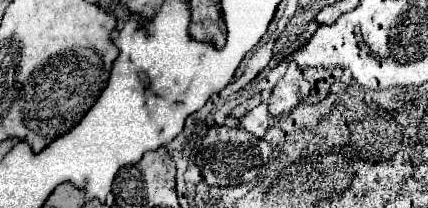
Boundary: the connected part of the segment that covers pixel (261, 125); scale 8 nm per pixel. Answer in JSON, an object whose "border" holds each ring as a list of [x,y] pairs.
{"border":[[[261,102],[257,108],[249,110],[241,120],[239,126],[247,132],[251,132],[257,138],[263,138],[263,134],[267,132],[269,126],[269,112],[267,112],[267,102]]]}

